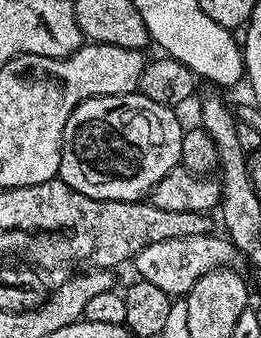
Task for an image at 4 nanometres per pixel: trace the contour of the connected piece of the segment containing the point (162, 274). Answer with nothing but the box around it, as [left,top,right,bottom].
[131,232,239,296]

